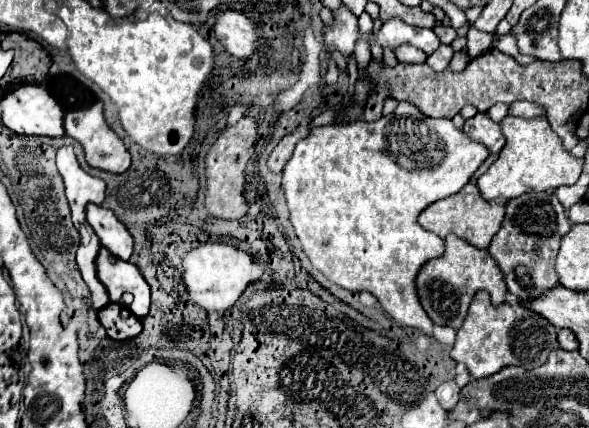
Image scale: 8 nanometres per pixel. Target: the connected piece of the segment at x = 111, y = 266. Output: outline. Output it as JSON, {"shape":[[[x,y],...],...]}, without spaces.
{"shape":[[[98,256],[98,278],[108,288],[110,300],[124,304],[122,296],[130,292],[134,296],[132,306],[128,306],[138,318],[144,318],[150,308],[150,288],[142,278],[140,270],[124,260],[110,262],[108,258]]]}

